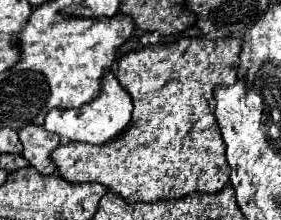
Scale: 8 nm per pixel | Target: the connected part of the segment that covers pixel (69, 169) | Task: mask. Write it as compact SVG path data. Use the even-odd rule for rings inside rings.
M184 37L174 43L156 43L148 45L140 51L126 53L118 61L116 79L130 93L134 103L134 113L130 125L106 145L90 145L90 143L62 143L52 159L58 167L58 173L70 183L102 183L110 191L122 195L126 201L162 201L162 199L178 199L194 191L216 193L230 181L230 169L226 163L226 145L222 141L218 123L214 119L214 89L218 85L234 85L238 81L236 69L240 63L242 39L236 37L220 37L208 39L200 37Z

